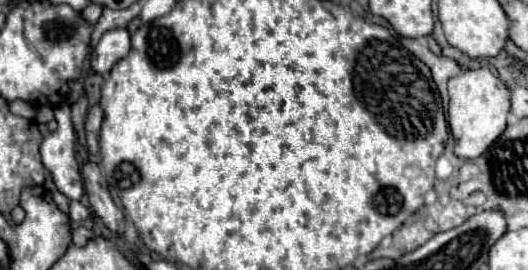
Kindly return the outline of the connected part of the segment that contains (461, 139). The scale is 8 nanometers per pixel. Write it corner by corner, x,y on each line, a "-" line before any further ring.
469,68
447,83
451,98
447,110
448,125
455,138
455,154
459,158
479,158
505,130
511,108
507,86
489,68

